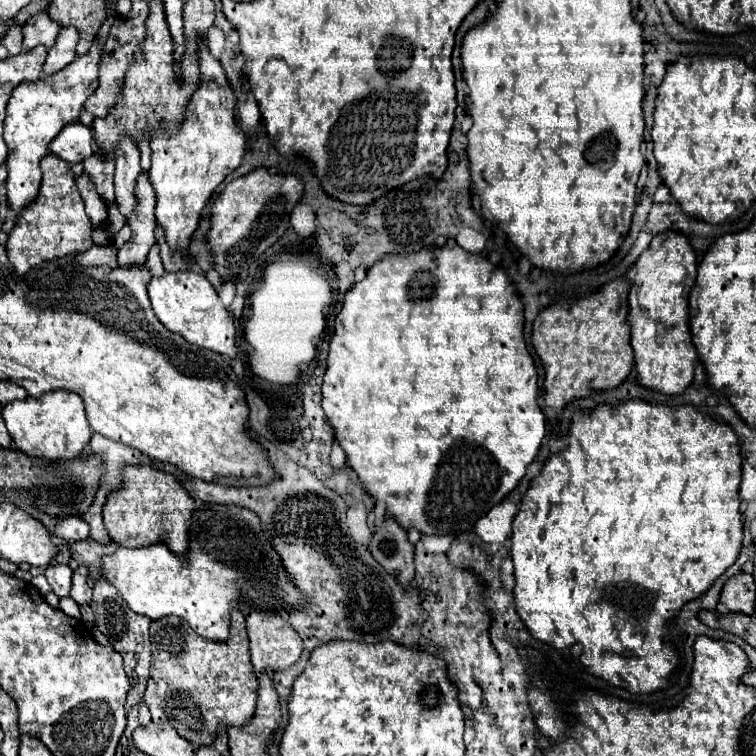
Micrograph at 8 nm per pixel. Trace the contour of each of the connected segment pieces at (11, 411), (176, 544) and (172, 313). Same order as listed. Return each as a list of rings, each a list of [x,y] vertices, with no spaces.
[[[68,390],[48,392],[42,398],[26,398],[26,400],[10,402],[4,406],[2,416],[16,446],[24,454],[48,462],[76,460],[84,456],[84,450],[88,448],[88,440],[92,436],[82,398]]]
[[[142,464],[124,468],[122,484],[120,488],[108,492],[108,500],[104,504],[102,514],[110,538],[116,540],[120,546],[140,548],[164,540],[164,544],[172,552],[184,556],[188,550],[186,532],[190,526],[192,510],[194,510],[194,500],[188,496],[188,492],[176,480],[174,474]]]
[[[194,270],[184,272],[166,272],[162,278],[152,278],[148,284],[148,296],[158,320],[170,330],[184,336],[190,344],[214,350],[226,358],[236,358],[236,328],[234,318],[228,308],[220,302],[214,286],[206,280],[204,274]]]

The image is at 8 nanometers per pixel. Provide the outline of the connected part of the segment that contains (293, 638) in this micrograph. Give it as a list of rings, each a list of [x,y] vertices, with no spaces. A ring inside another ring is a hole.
[[[240,606],[242,614],[246,616],[246,630],[248,630],[248,638],[250,638],[250,654],[252,654],[252,666],[256,672],[266,672],[272,670],[286,670],[288,666],[294,666],[300,660],[300,654],[304,650],[300,636],[290,628],[286,616],[282,614],[274,614],[272,610],[268,612],[258,612],[256,608],[248,608],[248,606]]]

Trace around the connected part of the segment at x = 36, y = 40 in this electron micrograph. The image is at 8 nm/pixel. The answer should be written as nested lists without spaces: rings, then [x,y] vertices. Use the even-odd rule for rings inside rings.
[[[40,14],[40,16],[32,16],[24,24],[22,34],[24,34],[24,48],[26,50],[36,48],[38,44],[52,48],[52,44],[56,42],[56,38],[60,34],[60,26],[56,22],[52,22],[48,14]]]

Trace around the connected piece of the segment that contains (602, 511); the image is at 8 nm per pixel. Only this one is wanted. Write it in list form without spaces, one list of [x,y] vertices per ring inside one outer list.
[[[628,398],[618,406],[596,404],[590,412],[574,412],[568,426],[568,446],[560,452],[552,454],[540,474],[530,482],[530,488],[524,492],[520,510],[512,522],[512,546],[510,556],[514,562],[514,606],[532,632],[534,638],[554,646],[567,658],[580,660],[592,674],[604,678],[606,682],[626,688],[634,694],[650,694],[665,688],[670,672],[676,668],[676,654],[672,646],[664,642],[664,636],[670,632],[666,628],[668,620],[678,614],[678,610],[688,602],[704,594],[712,582],[734,564],[742,546],[742,514],[740,514],[740,482],[742,482],[742,452],[734,430],[724,424],[712,420],[708,414],[700,412],[700,408],[692,404],[666,406],[652,404],[638,398]]]

